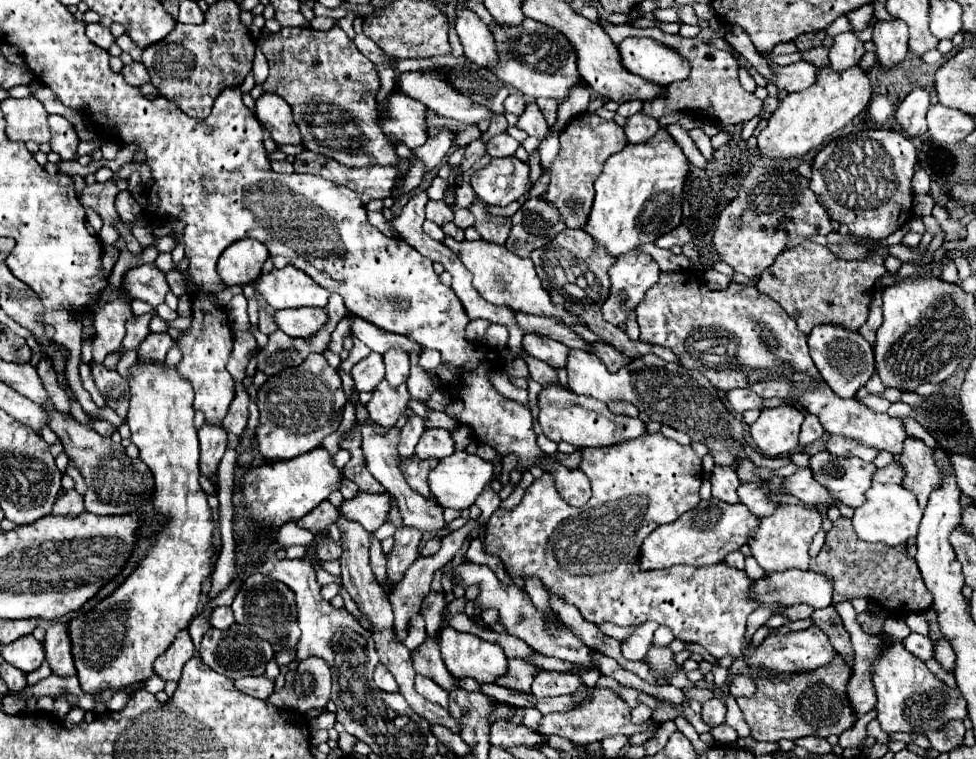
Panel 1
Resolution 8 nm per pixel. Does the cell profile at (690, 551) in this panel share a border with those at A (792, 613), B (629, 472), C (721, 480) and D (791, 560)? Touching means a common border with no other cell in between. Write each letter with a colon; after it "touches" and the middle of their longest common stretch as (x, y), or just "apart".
A: apart
B: touches (674, 564)
C: touches (724, 501)
D: touches (752, 530)

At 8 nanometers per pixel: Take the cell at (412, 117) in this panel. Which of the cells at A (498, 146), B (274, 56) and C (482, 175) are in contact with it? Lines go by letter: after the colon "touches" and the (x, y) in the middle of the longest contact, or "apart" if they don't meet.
A: apart
B: touches (381, 128)
C: apart

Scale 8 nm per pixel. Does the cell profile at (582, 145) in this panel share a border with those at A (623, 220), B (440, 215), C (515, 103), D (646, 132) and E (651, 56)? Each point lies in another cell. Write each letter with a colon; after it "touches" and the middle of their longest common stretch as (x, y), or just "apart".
A: touches (595, 181)
B: apart
C: apart
D: touches (625, 134)
E: apart

